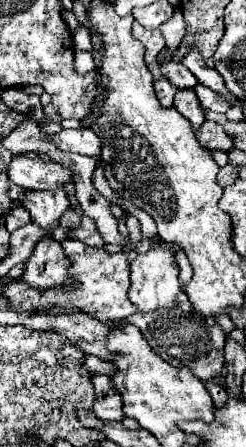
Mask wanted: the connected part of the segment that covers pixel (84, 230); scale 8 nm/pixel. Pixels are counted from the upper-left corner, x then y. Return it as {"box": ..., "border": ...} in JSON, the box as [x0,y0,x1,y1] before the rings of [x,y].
{"box":[69,216,103,246],"border":[[[83,216],[81,226],[79,226],[79,228],[71,228],[69,234],[71,234],[71,238],[81,240],[81,242],[85,242],[85,244],[103,246],[103,238],[101,238],[101,234],[99,234],[95,222],[93,222],[91,218],[87,218],[87,216]]]}

